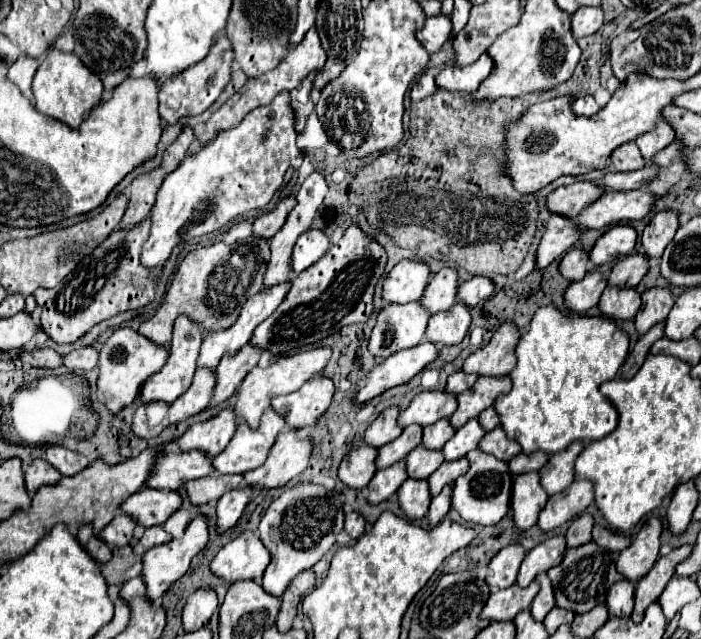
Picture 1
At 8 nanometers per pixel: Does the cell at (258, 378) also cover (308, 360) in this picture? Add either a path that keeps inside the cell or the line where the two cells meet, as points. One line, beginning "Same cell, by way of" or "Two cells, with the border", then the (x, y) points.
Same cell, by way of (284, 375)

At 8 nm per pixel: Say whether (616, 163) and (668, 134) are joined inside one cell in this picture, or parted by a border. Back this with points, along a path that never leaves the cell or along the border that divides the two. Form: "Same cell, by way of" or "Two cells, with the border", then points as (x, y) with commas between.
Two cells, with the border (635, 140), (635, 143), (637, 144), (637, 147), (639, 148), (641, 155), (643, 156), (643, 159), (647, 163)

